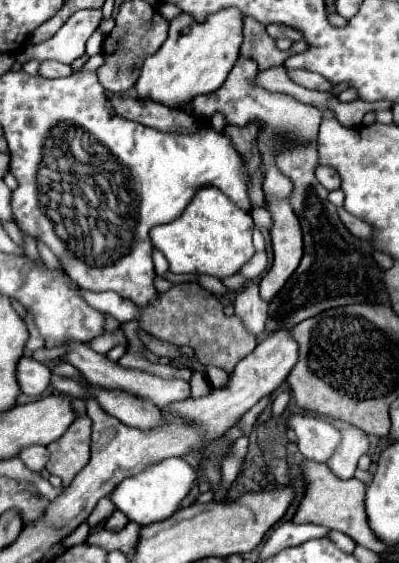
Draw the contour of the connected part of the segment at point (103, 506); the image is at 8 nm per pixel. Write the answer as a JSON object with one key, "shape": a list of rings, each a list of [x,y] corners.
{"shape":[[[107,498],[99,500],[97,506],[95,506],[95,510],[93,510],[93,512],[89,514],[89,518],[87,518],[89,526],[95,526],[95,524],[103,522],[103,520],[113,512],[113,510],[115,510],[115,506],[111,506],[111,500],[107,500]]]}

